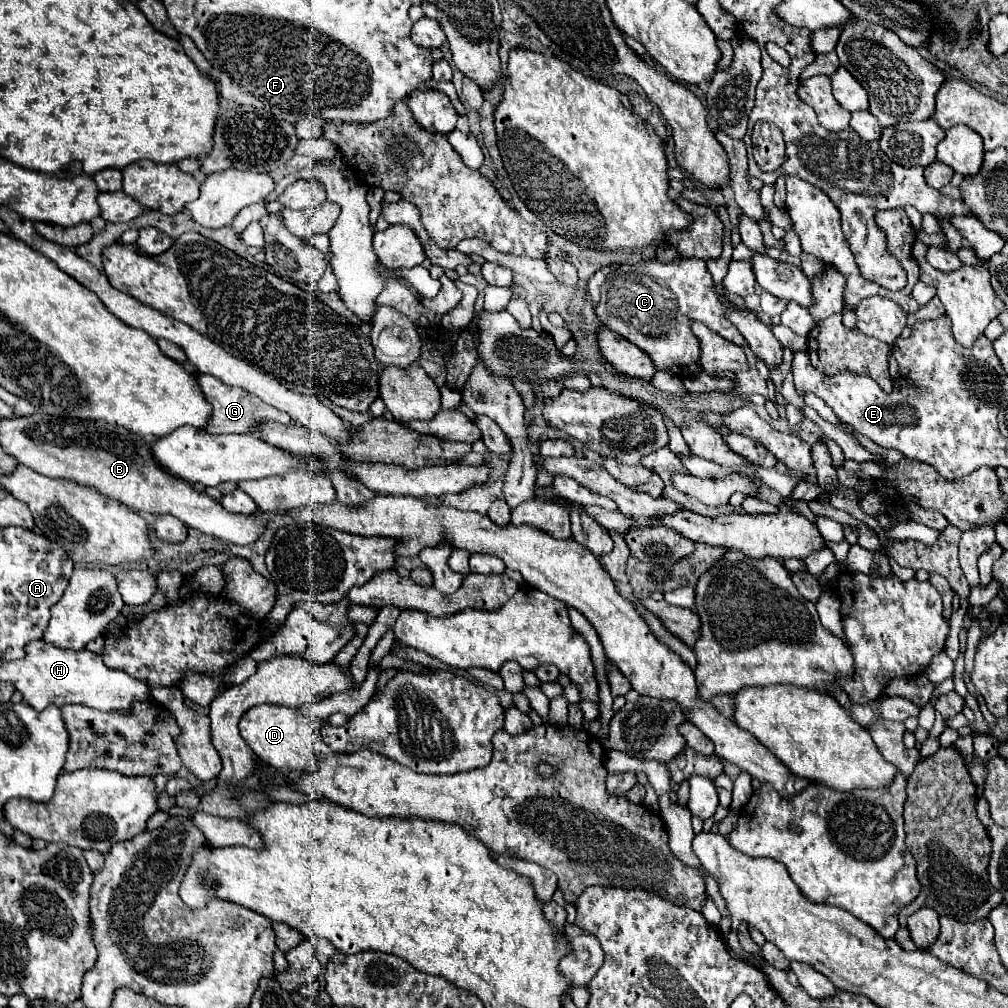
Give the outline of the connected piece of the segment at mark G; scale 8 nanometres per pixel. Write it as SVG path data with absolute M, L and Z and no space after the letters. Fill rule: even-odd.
M197 374L197 382L199 382L199 386L201 386L205 398L207 398L207 400L211 402L211 406L213 406L211 420L209 420L209 424L207 424L207 428L205 428L205 430L211 432L211 434L229 434L229 432L239 432L239 434L241 434L241 432L251 432L253 426L257 426L257 424L263 422L263 420L275 420L275 422L279 422L279 424L289 424L289 422L291 422L291 418L289 418L285 412L281 412L281 410L277 410L277 408L265 404L263 400L257 400L257 396L253 396L253 394L249 394L249 392L245 392L245 390L227 386L227 384L223 384L221 380L217 380L217 378L213 378L213 376Z

